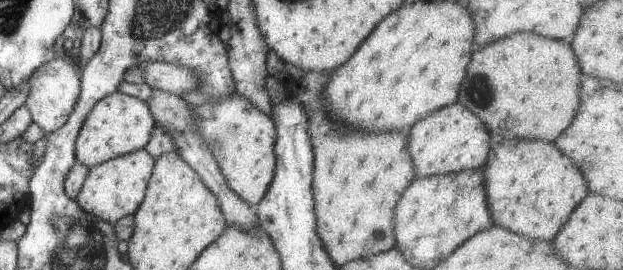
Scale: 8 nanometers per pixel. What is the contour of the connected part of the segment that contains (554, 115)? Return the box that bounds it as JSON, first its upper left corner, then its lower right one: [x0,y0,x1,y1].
[457,31,581,145]

